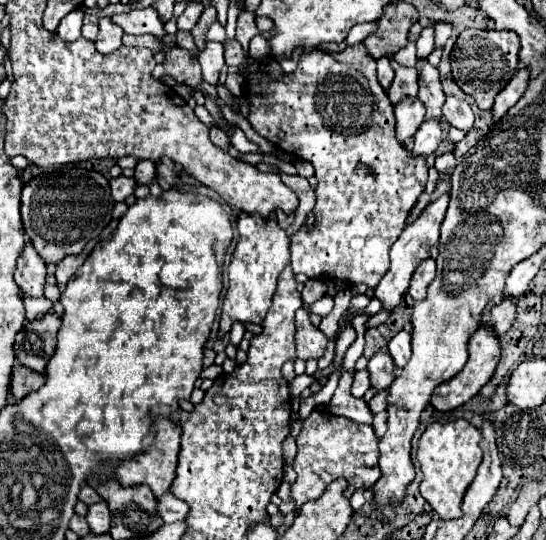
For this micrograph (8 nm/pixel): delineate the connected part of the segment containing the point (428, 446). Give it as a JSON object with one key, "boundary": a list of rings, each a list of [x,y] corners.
{"boundary":[[[466,419],[450,423],[432,423],[422,433],[418,441],[418,461],[424,473],[424,479],[420,483],[420,493],[440,519],[454,519],[462,515],[460,511],[462,497],[470,481],[474,479],[478,461],[482,461],[482,449],[478,443],[480,443],[480,431],[474,425],[470,425]]]}

